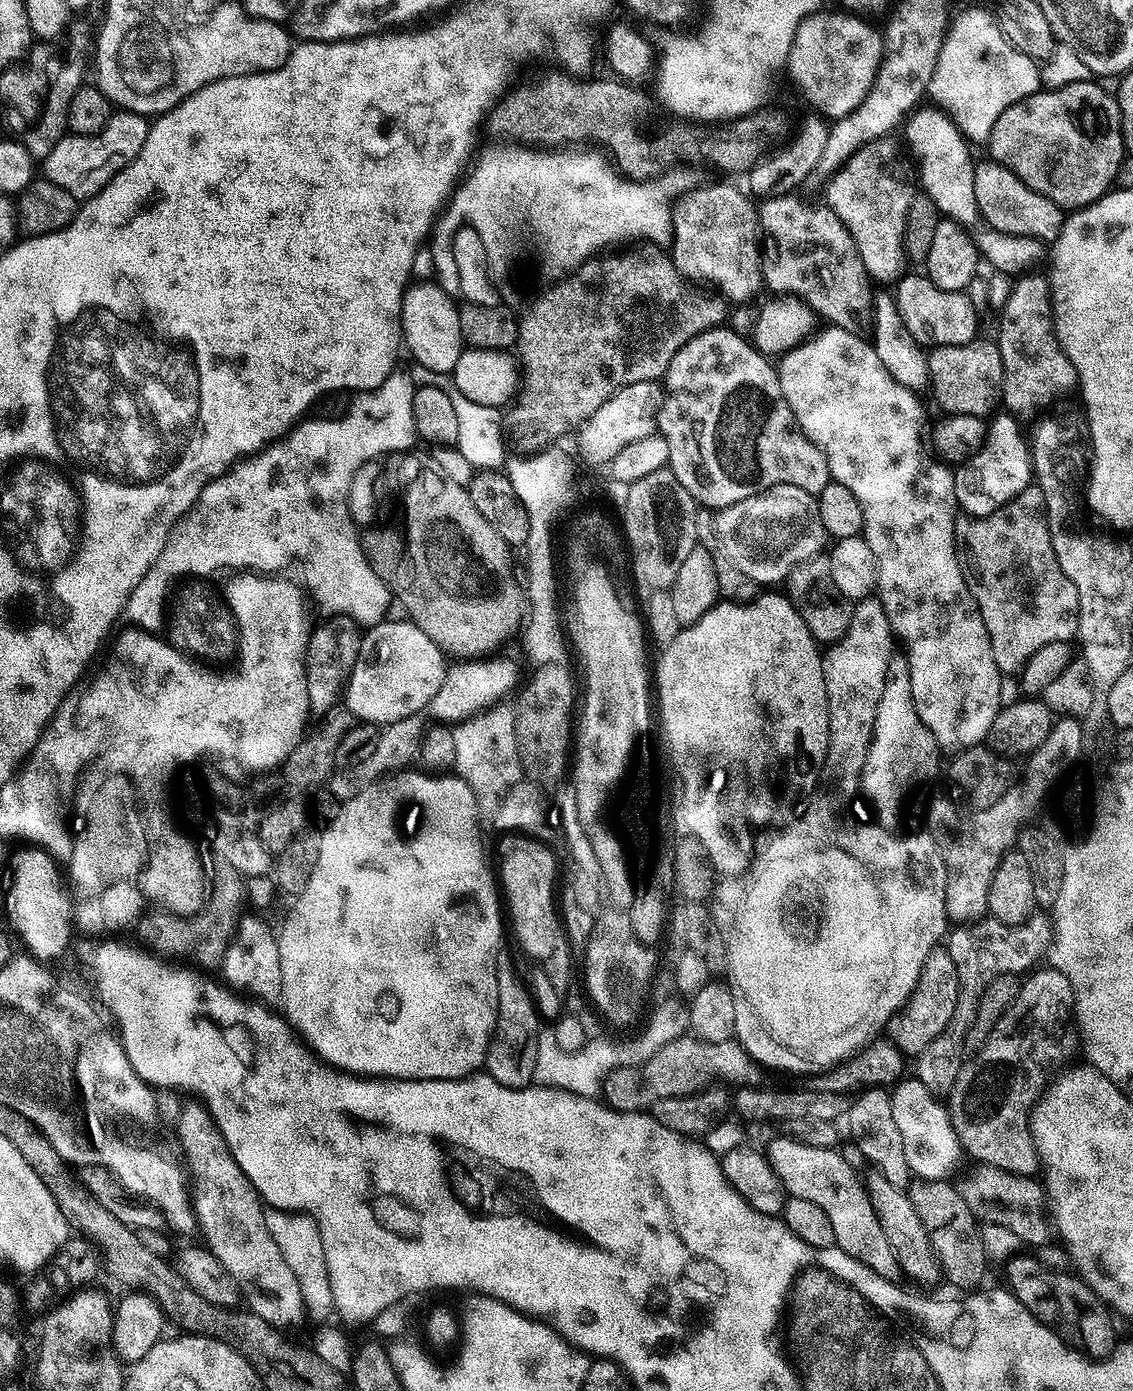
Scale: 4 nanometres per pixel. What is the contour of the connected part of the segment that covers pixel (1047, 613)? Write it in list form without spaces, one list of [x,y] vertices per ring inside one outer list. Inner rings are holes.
[[[1037,486],[1023,488],[1012,500],[991,512],[989,516],[971,517],[960,514],[956,517],[956,547],[962,553],[964,580],[970,594],[982,614],[986,634],[990,638],[990,650],[994,650],[994,662],[1001,674],[1019,674],[1024,664],[1042,646],[1059,640],[1071,641],[1079,626],[1078,591],[1074,583],[1062,572],[1051,545],[1047,528],[1046,502]]]

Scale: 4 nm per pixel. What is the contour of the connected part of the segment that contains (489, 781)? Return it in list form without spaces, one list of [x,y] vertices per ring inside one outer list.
[[[501,702],[486,708],[452,728],[454,750],[450,760],[451,763],[456,763],[455,775],[464,780],[466,786],[470,786],[470,790],[480,798],[491,788],[515,789],[520,784],[520,776],[522,777],[520,747],[516,742],[516,710],[515,707],[508,705],[507,708],[506,705],[507,703]]]

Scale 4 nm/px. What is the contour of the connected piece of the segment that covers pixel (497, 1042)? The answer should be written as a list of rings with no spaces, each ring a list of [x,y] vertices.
[[[500,947],[494,958],[494,976],[498,980],[498,1014],[484,1059],[487,1075],[507,1088],[526,1088],[534,1081],[534,1061],[538,1055],[538,1034],[542,1031],[542,1017],[536,1011],[529,985],[520,981],[507,947]]]

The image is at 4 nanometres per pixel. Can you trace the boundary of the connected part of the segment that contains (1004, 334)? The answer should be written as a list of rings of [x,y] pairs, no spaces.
[[[1024,274],[1015,282],[1016,285],[1008,292],[1008,301],[1000,312],[1000,337],[998,343],[1002,354],[1002,366],[1004,367],[1004,390],[1002,404],[1012,416],[1032,416],[1039,408],[1060,400],[1068,391],[1077,387],[1076,371],[1066,358],[1062,346],[1056,337],[1056,331],[1052,325],[1052,291],[1048,286],[1047,275]]]

